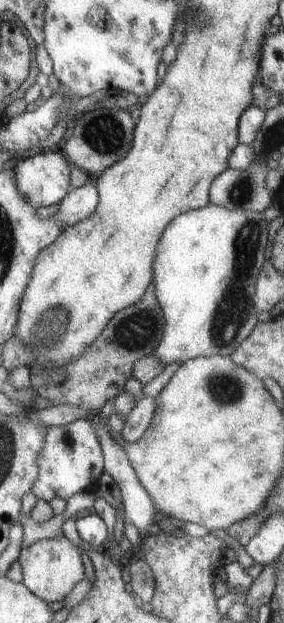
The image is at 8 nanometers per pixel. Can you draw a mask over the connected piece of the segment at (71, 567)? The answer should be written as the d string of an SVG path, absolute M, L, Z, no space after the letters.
M65 536L54 539L43 539L30 544L25 550L20 551L18 558L21 564L24 585L30 587L39 598L47 602L64 600L65 596L73 590L77 582L85 578L83 553L81 546L73 546Z

